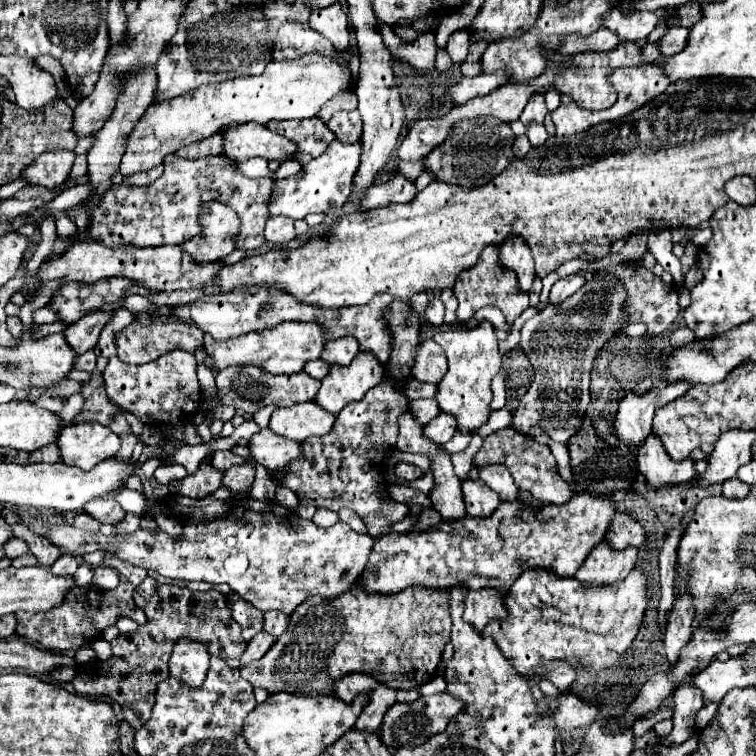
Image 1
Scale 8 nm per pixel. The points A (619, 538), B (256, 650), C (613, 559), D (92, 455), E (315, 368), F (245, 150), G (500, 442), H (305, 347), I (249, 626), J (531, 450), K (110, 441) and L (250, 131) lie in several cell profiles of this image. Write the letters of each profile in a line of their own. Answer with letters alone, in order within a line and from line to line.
A
B
C
D K
E
F L
G J
H
I

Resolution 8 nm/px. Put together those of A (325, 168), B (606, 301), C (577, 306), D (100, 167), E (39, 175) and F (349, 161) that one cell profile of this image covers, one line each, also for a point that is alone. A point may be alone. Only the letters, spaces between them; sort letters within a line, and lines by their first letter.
A F
B C
D
E

